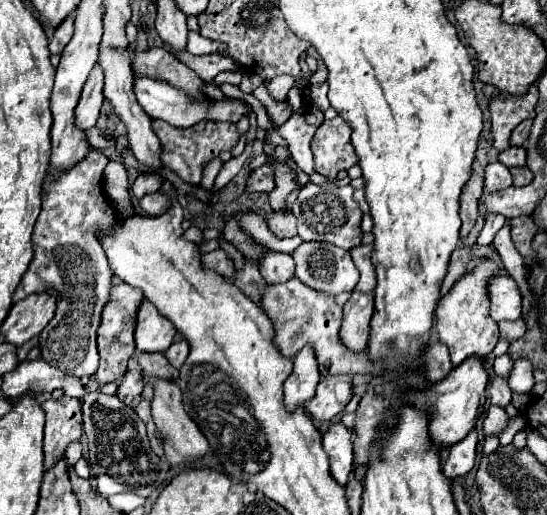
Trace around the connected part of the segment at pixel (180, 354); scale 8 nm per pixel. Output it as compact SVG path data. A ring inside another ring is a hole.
M185 340L173 342L173 344L167 348L167 352L165 352L165 356L167 356L167 360L169 360L169 364L171 364L173 368L181 368L183 362L185 362L185 358L187 358L187 354L189 354L189 344L187 344Z

